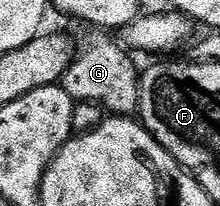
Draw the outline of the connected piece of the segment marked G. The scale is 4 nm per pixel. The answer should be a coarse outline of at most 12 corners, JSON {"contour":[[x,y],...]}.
{"contour":[[89,37],[59,82],[109,115],[141,104],[139,69],[105,37]]}

